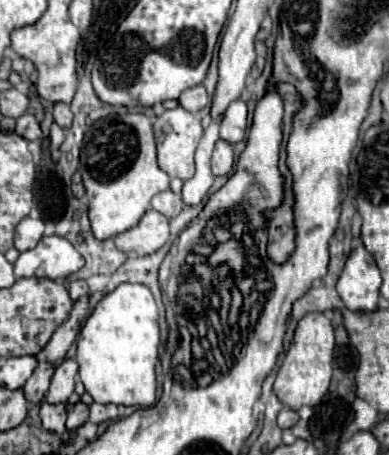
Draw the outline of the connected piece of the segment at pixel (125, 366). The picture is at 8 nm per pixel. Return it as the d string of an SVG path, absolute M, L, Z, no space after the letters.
M119 284L93 308L77 338L79 378L87 394L99 404L151 406L157 398L157 304L143 284Z

